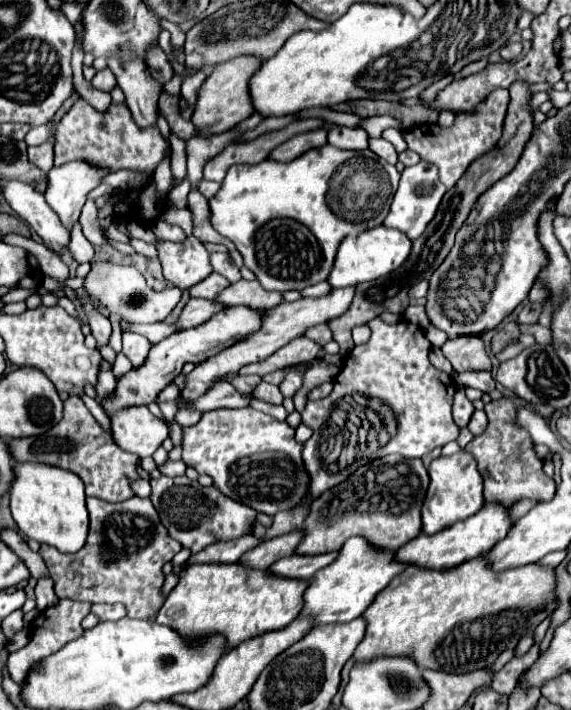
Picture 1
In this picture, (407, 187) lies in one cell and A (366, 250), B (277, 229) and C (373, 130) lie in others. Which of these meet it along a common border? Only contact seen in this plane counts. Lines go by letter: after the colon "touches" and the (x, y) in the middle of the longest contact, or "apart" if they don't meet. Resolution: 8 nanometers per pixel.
A: touches (398, 230)
B: touches (392, 198)
C: apart

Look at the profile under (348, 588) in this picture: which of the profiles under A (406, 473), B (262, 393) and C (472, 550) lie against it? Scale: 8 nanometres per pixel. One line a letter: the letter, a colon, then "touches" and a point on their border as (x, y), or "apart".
A: touches (367, 542)
B: apart
C: touches (398, 561)

